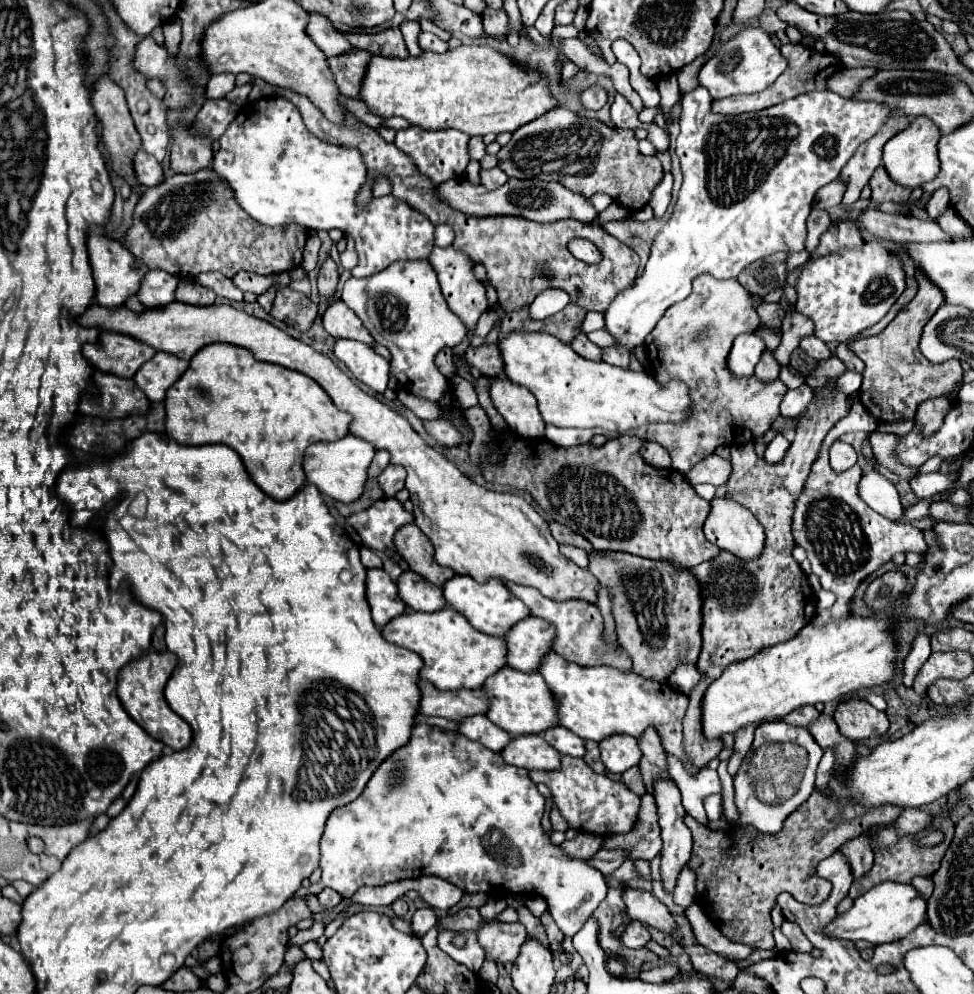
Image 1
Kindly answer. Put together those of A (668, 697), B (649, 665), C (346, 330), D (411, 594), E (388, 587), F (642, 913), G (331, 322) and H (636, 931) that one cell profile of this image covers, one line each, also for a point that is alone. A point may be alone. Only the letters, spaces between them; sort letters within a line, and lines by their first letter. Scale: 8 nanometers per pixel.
A
B
C G
D
E
F
H

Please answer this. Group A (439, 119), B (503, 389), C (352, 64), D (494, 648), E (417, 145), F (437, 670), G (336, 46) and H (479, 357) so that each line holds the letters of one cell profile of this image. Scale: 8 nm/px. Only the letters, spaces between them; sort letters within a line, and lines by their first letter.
A
B
C
D F
E
G
H

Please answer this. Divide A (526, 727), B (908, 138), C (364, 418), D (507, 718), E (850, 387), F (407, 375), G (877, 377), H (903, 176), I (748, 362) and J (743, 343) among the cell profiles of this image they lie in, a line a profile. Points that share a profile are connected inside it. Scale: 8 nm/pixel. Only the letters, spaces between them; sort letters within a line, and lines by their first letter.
A D
B H
C
E
F
G
I J

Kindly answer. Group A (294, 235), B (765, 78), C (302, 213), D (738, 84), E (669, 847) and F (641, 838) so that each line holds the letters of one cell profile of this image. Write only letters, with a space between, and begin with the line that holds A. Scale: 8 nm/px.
A
B D
C
E
F

